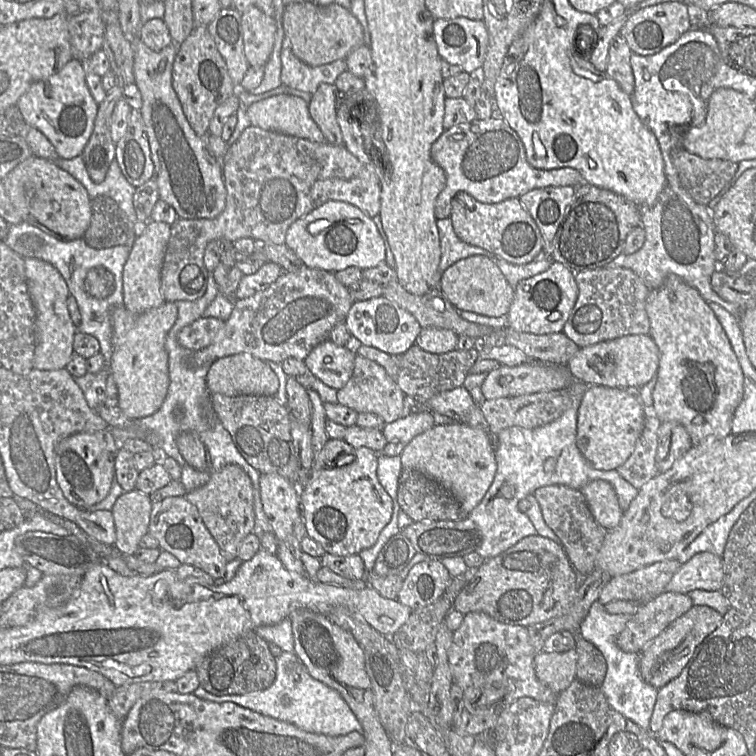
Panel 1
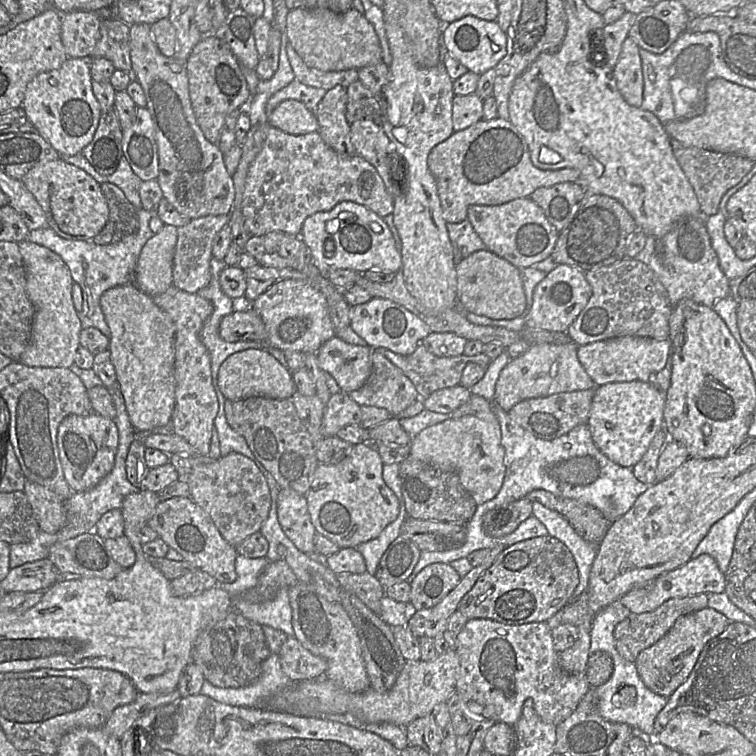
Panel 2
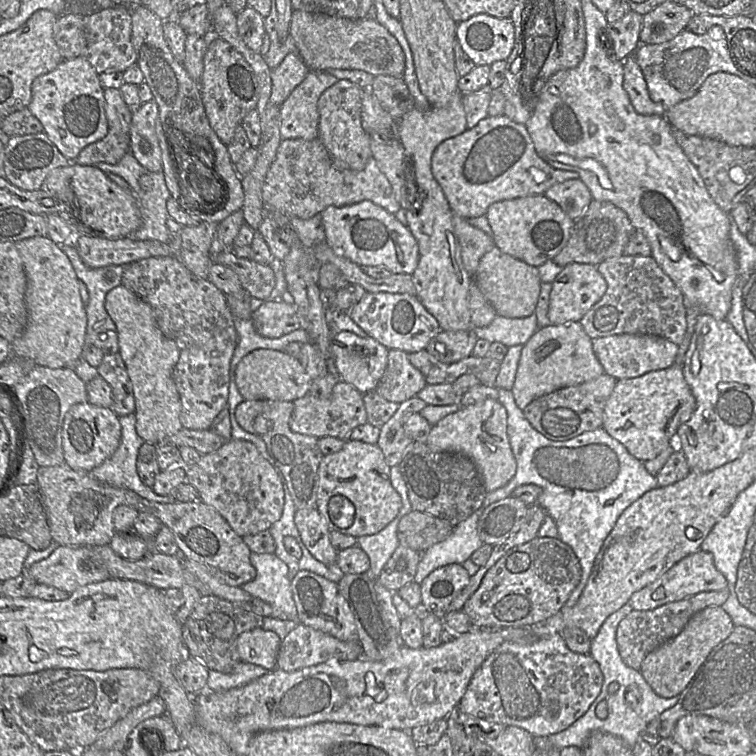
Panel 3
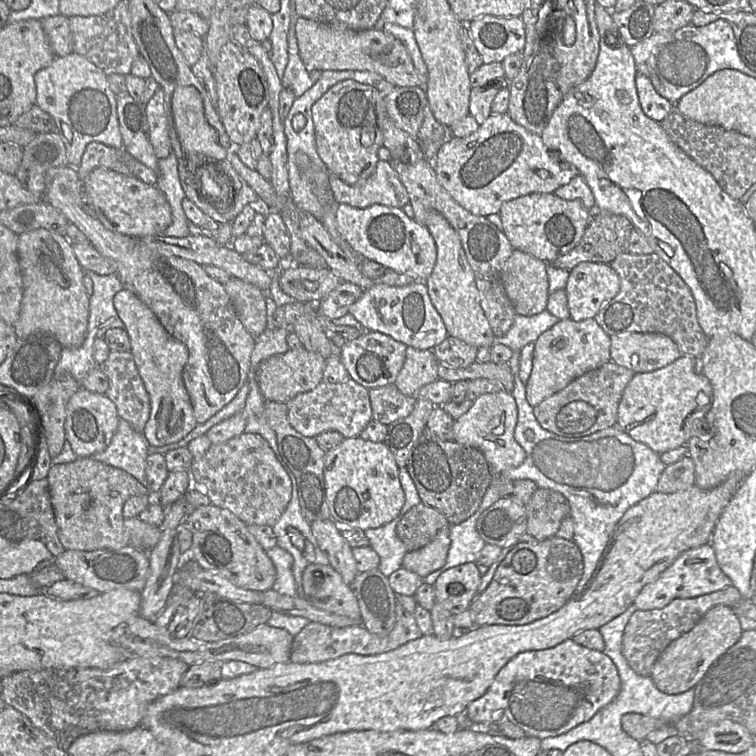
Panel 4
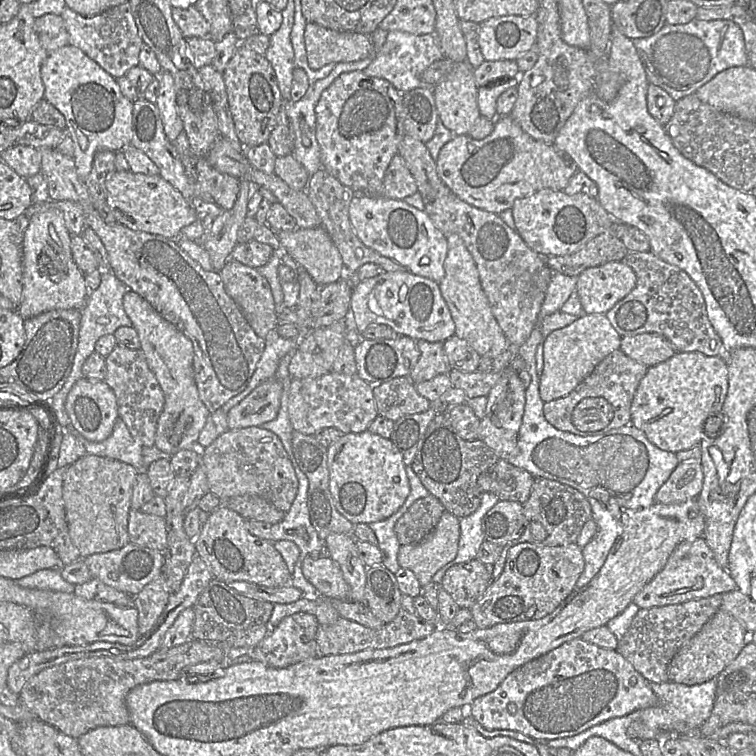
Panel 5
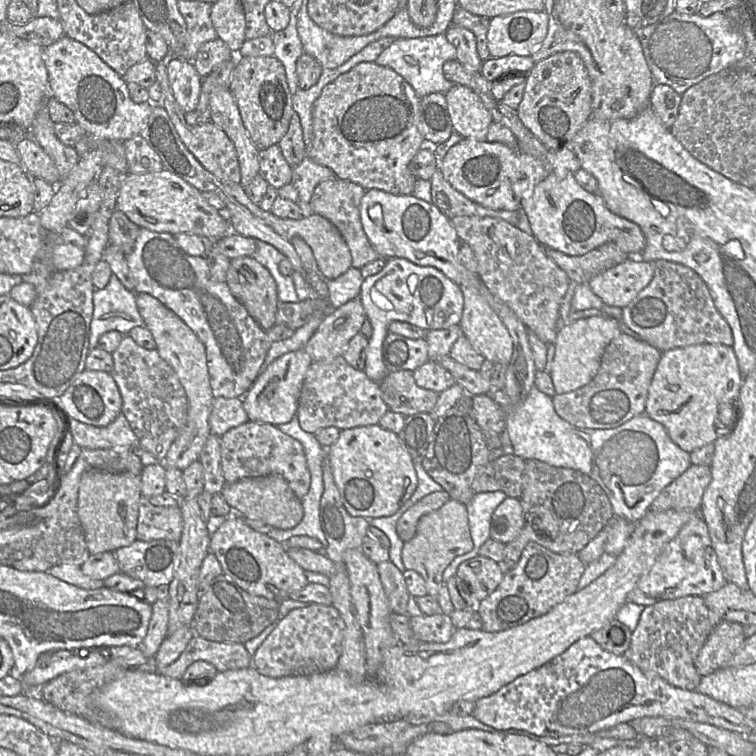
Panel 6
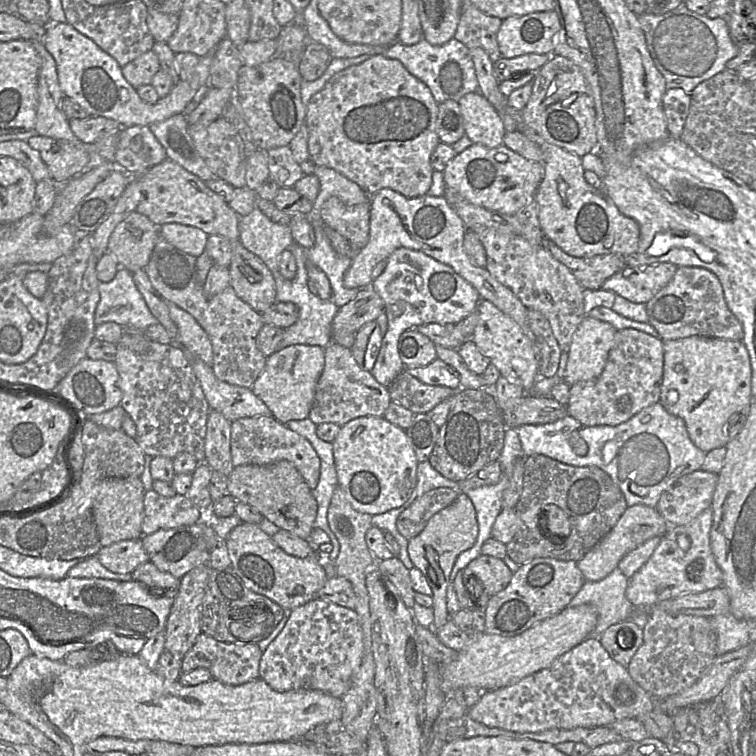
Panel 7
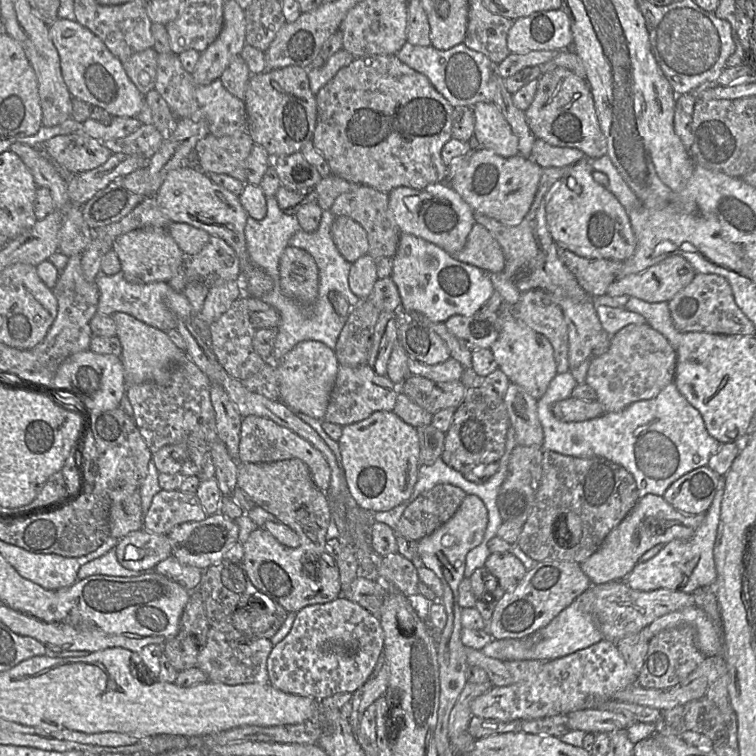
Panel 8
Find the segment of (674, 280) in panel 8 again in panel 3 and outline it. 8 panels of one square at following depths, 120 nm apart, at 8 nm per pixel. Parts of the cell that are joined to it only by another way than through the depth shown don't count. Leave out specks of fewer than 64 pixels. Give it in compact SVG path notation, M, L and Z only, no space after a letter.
M570 263L564 267L551 283L548 319L550 325L578 322L603 297L607 282L597 266L585 263Z

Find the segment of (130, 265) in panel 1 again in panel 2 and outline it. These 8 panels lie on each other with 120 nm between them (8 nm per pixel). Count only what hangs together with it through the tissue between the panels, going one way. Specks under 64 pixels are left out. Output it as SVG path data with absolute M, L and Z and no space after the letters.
M164 224L161 230L147 240L133 271L132 281L139 290L153 297L164 293L172 284L172 269L178 227Z

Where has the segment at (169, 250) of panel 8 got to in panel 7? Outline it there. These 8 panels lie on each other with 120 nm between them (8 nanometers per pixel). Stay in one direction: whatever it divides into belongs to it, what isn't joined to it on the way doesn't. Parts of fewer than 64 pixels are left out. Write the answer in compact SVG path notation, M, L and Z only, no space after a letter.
M138 212L129 214L113 230L107 252L131 273L144 270L160 236L159 226Z

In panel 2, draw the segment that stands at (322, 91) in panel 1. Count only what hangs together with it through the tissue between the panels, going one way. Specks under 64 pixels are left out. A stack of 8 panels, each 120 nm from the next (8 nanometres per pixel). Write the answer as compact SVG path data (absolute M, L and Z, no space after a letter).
M336 85L327 90L318 103L315 117L319 124L318 131L325 144L340 155L354 156L357 154L351 142L346 106L346 87Z

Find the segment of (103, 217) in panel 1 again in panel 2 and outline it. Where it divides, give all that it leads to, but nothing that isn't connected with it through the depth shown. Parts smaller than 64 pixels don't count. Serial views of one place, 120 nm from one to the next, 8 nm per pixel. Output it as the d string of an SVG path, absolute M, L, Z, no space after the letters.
M102 183L101 191L108 204L108 219L92 241L99 245L117 243L138 230L138 212L115 184Z

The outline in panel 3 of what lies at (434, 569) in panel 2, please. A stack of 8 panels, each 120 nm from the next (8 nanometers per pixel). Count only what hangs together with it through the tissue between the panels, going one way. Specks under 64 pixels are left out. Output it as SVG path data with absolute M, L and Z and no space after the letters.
M449 564L432 571L421 583L421 608L414 609L422 613L432 613L439 617L446 615L449 605L468 585L471 576L461 564Z

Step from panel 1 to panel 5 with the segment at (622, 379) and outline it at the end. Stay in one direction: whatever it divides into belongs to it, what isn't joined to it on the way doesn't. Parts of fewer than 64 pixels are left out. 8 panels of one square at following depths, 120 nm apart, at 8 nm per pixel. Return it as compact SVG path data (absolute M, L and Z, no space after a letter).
M656 333L622 337L619 349L648 368L670 359L677 353L674 346L664 336Z

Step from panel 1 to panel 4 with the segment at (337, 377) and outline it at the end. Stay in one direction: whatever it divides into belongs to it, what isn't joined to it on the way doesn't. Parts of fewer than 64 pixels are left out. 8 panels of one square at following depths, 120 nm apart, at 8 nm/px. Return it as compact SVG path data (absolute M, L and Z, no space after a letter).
M365 331L359 337L347 341L337 352L349 377L367 389L382 387L395 382L402 369L407 346L378 331Z

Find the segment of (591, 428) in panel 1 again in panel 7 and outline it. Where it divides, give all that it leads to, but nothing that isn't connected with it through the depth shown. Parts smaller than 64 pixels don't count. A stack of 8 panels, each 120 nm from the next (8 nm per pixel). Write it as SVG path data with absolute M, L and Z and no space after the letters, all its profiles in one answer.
M691 336L664 342L664 368L659 403L682 418L692 442L704 452L724 447L743 428L752 400L752 369L742 341Z

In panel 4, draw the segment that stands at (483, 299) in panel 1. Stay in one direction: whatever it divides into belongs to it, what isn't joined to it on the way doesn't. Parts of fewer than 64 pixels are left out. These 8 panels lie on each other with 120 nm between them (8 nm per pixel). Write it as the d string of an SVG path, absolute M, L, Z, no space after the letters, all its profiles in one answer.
M513 250L500 271L500 281L517 315L532 316L547 307L548 263Z

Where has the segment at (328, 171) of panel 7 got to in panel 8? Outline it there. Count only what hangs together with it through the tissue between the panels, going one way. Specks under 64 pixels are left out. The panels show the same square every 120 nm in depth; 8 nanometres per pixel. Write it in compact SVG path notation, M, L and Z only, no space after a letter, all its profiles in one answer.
M357 186L353 190L339 195L329 209L334 216L347 216L357 222L366 232L368 254L376 261L393 258L401 233L388 209L388 194L367 186Z

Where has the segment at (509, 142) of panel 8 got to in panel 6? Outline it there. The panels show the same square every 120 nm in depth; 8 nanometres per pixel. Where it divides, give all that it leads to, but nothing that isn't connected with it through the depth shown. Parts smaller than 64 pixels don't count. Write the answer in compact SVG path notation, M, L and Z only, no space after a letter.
M454 85L444 95L454 131L463 138L485 141L493 119L480 98L462 85Z

